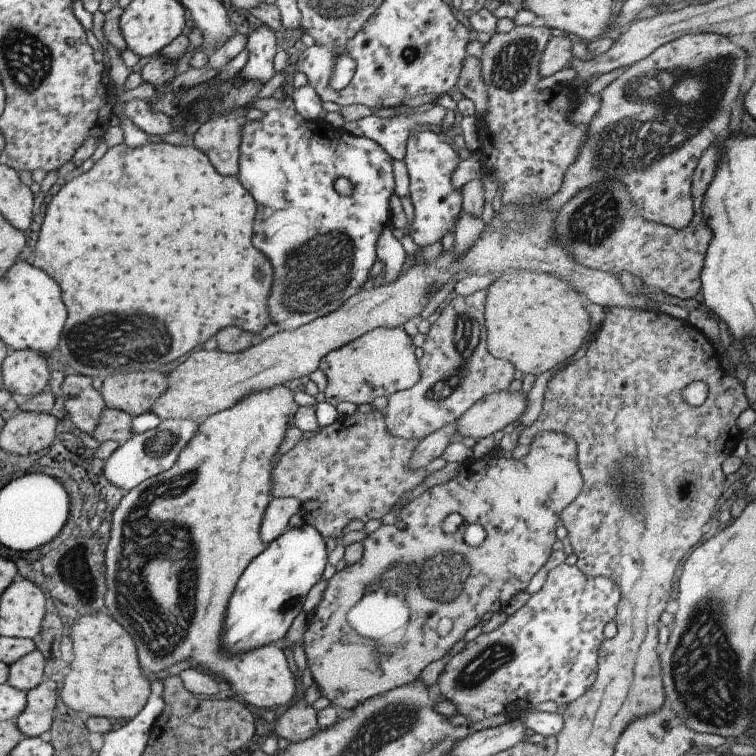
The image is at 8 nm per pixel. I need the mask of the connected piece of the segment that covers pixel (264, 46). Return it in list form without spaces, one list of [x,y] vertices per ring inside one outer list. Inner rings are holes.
[[[268,25],[258,26],[247,38],[248,60],[240,72],[241,78],[268,82],[274,76],[274,55],[278,51],[276,36]]]

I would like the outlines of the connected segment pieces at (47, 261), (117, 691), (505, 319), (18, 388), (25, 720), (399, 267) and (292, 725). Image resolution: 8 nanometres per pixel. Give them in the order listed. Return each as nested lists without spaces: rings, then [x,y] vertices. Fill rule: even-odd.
[[[150,142],[133,149],[126,144],[110,147],[106,154],[92,168],[65,183],[59,192],[52,197],[47,205],[46,214],[35,245],[35,258],[31,263],[50,275],[61,288],[61,299],[67,310],[67,319],[61,332],[58,343],[60,356],[67,368],[81,375],[109,377],[114,373],[129,373],[138,371],[156,371],[167,362],[184,356],[188,350],[202,346],[210,336],[226,326],[238,326],[246,332],[260,334],[273,320],[269,315],[269,306],[266,306],[270,296],[274,269],[268,258],[260,254],[252,246],[252,226],[256,214],[254,197],[242,186],[237,175],[222,176],[214,170],[206,154],[194,145],[183,146],[166,142]],[[258,266],[262,270],[262,280],[258,280]]]
[[[106,612],[84,616],[70,630],[74,660],[67,666],[61,694],[66,706],[83,717],[106,717],[115,723],[132,720],[144,708],[151,693],[134,639]]]
[[[526,269],[510,270],[497,276],[486,290],[485,327],[488,352],[494,358],[509,360],[524,374],[539,375],[552,370],[560,362],[574,356],[589,334],[590,316],[584,308],[588,301],[556,275]]]
[[[32,349],[10,350],[3,360],[3,385],[12,394],[37,395],[48,389],[50,370],[42,353]]]
[[[44,679],[27,692],[27,705],[16,720],[16,726],[26,737],[38,737],[54,725],[58,686],[52,679]]]
[[[392,227],[381,230],[376,241],[377,258],[386,268],[385,283],[395,281],[405,272],[406,252],[402,243],[392,235]]]
[[[302,697],[288,707],[281,716],[277,716],[272,734],[280,735],[290,743],[306,740],[319,728],[316,714],[317,710]]]

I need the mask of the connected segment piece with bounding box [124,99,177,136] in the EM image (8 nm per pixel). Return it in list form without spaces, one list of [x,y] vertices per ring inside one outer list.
[[[135,99],[126,102],[124,116],[150,136],[177,131],[170,124],[170,116],[164,113],[153,113],[150,105],[144,100]]]

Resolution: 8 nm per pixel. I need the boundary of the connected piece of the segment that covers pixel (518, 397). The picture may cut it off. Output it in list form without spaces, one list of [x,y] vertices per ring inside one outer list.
[[[506,390],[485,396],[457,420],[458,434],[476,440],[490,436],[519,420],[526,404],[527,397],[524,398],[520,391],[508,394]]]

